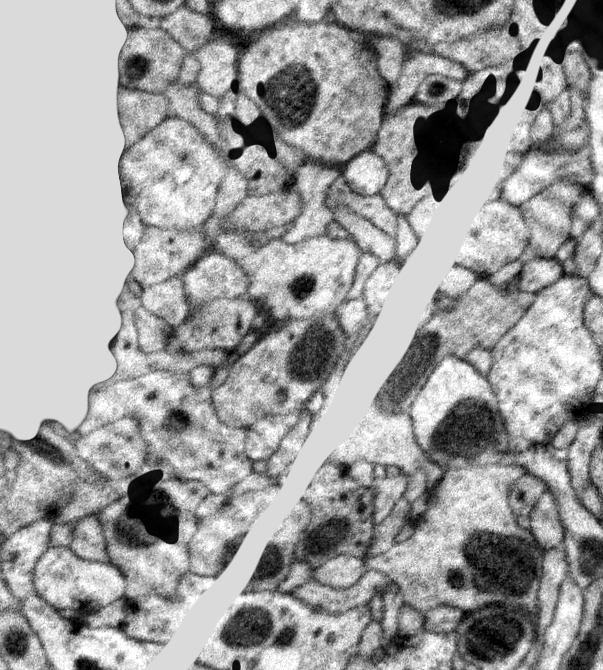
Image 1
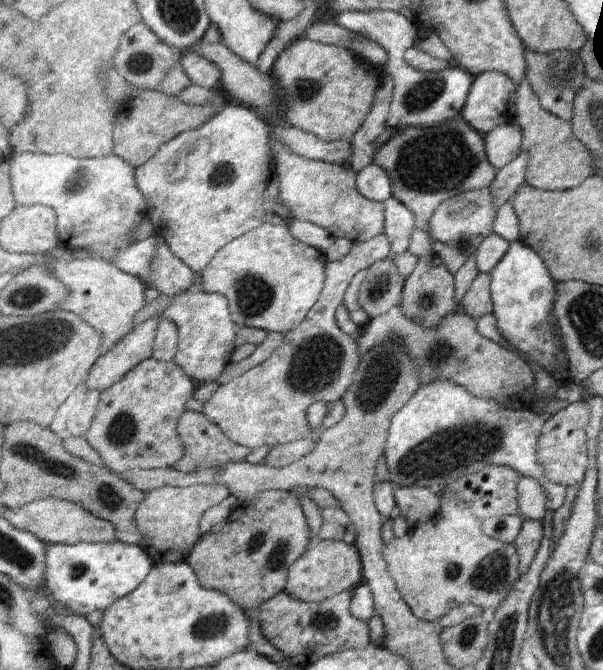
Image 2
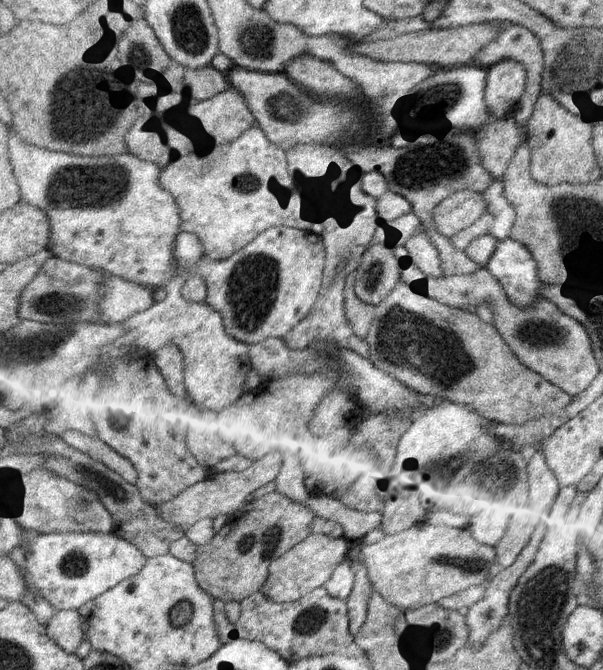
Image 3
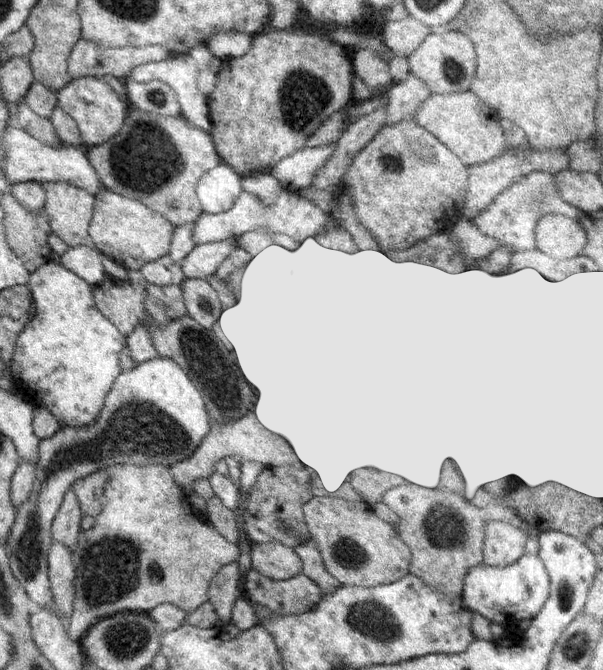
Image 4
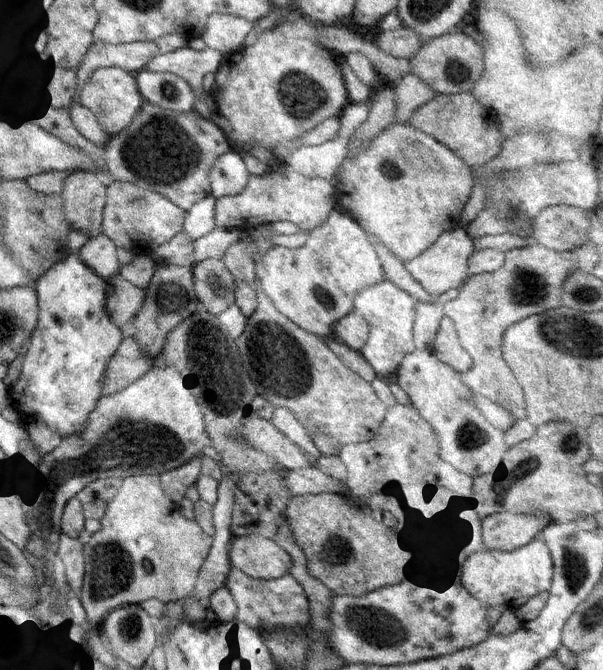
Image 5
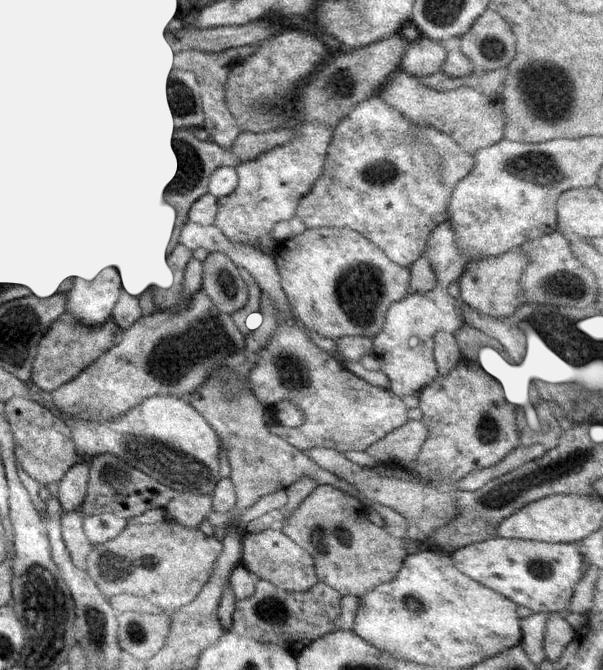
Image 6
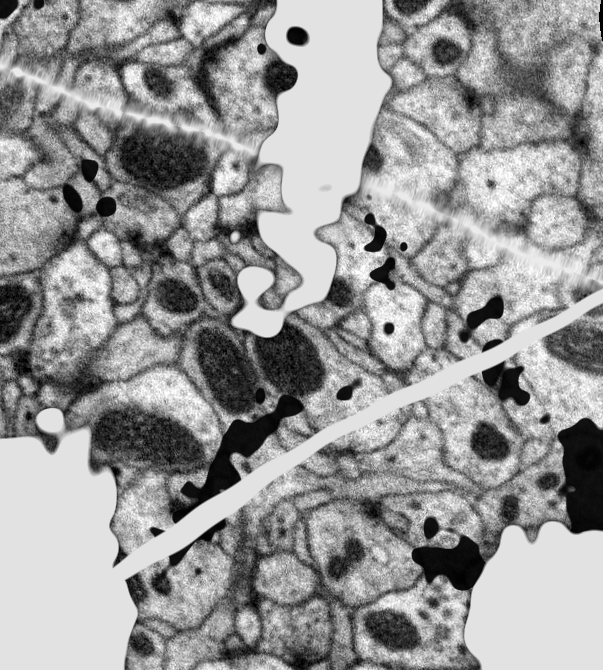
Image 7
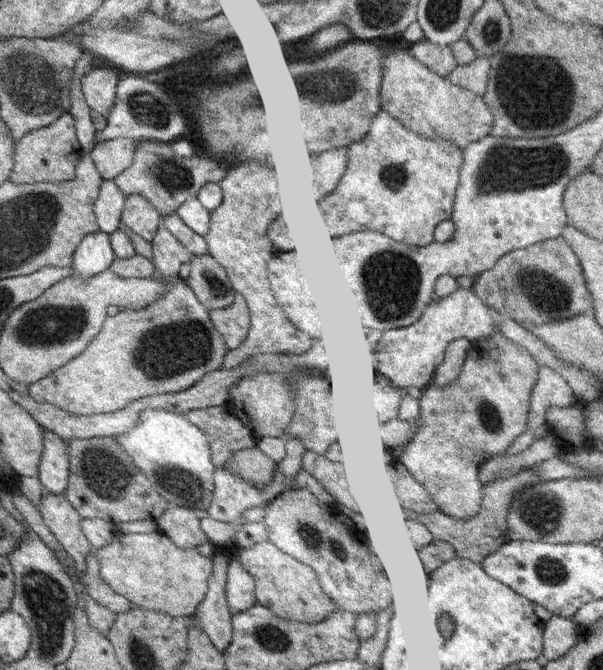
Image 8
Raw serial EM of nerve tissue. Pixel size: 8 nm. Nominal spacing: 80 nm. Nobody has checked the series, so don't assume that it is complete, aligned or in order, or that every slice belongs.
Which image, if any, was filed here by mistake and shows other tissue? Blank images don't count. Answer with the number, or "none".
none

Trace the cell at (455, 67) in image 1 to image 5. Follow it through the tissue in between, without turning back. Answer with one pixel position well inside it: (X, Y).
(190, 64)

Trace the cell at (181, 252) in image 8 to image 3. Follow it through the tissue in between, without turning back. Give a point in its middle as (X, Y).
(422, 254)

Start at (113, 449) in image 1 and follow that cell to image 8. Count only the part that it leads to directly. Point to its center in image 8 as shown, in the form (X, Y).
(475, 418)

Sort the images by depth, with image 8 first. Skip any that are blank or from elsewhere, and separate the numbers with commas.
8, 3, 6, 2, 7, 5, 4, 1

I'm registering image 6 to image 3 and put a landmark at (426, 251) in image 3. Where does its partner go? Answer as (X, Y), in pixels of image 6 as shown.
(177, 256)

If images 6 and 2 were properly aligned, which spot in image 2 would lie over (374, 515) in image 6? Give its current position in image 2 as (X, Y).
(225, 519)

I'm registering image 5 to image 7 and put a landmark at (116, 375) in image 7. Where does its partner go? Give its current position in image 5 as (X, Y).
(110, 393)

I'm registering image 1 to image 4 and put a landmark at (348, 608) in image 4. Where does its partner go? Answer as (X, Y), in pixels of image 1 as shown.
(267, 620)

